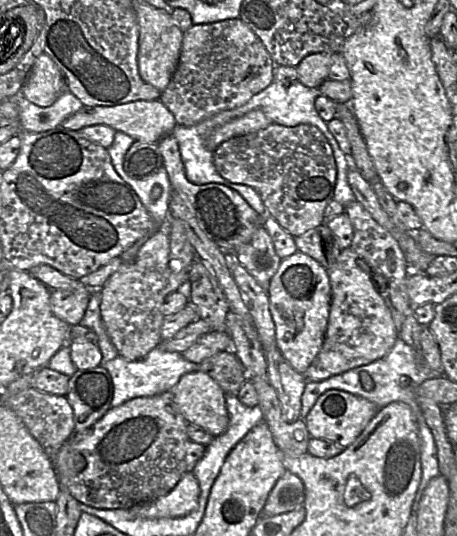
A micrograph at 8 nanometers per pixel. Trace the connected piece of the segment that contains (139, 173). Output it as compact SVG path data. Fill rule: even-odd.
M134 141L124 157L126 173L137 180L153 176L163 166L157 143Z

